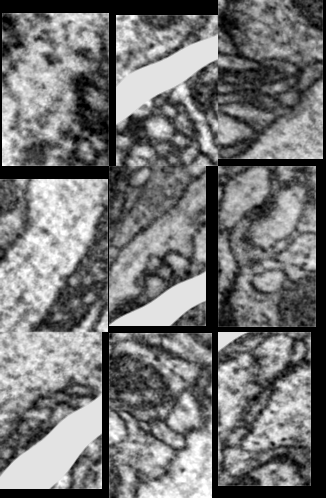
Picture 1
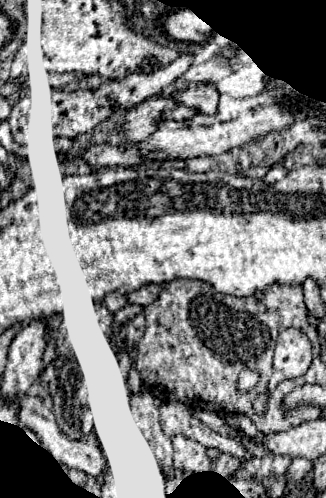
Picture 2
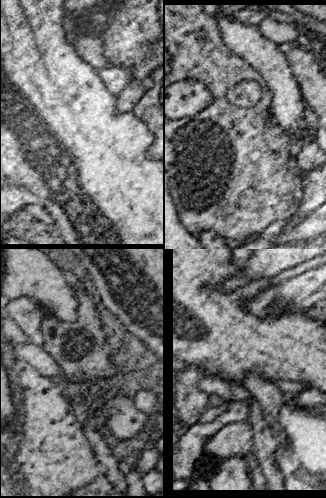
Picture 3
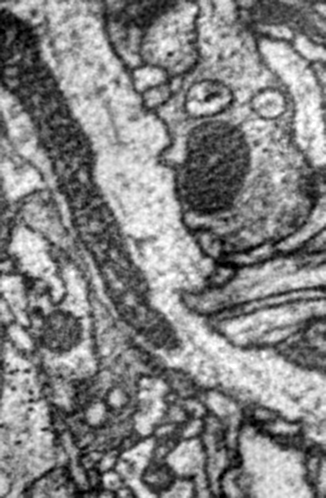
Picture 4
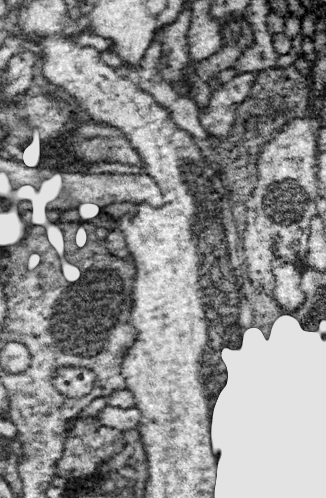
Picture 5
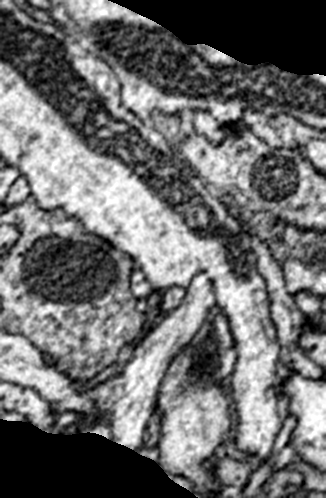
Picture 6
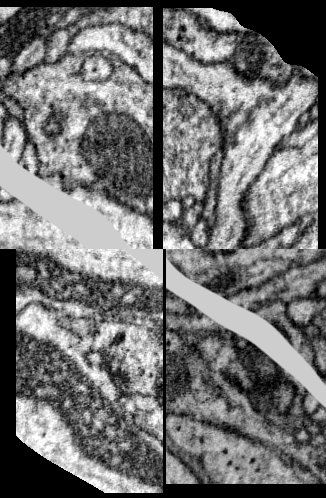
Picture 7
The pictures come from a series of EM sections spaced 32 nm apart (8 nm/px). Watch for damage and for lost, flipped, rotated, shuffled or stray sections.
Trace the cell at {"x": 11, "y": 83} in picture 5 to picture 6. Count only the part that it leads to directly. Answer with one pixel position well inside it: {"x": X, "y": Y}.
{"x": 231, "y": 471}

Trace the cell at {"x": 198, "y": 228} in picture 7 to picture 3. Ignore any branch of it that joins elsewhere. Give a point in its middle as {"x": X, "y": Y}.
{"x": 241, "y": 254}

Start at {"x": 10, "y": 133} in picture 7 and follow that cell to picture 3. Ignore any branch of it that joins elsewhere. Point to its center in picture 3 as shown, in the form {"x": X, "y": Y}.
{"x": 114, "y": 79}

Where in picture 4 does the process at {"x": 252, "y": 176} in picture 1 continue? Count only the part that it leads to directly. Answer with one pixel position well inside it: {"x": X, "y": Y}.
{"x": 310, "y": 134}

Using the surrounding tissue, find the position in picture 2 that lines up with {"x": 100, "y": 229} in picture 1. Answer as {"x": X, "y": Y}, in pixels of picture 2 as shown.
{"x": 222, "y": 207}

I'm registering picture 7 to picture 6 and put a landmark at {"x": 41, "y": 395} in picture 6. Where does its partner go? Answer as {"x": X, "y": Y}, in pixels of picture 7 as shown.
{"x": 204, "y": 64}

